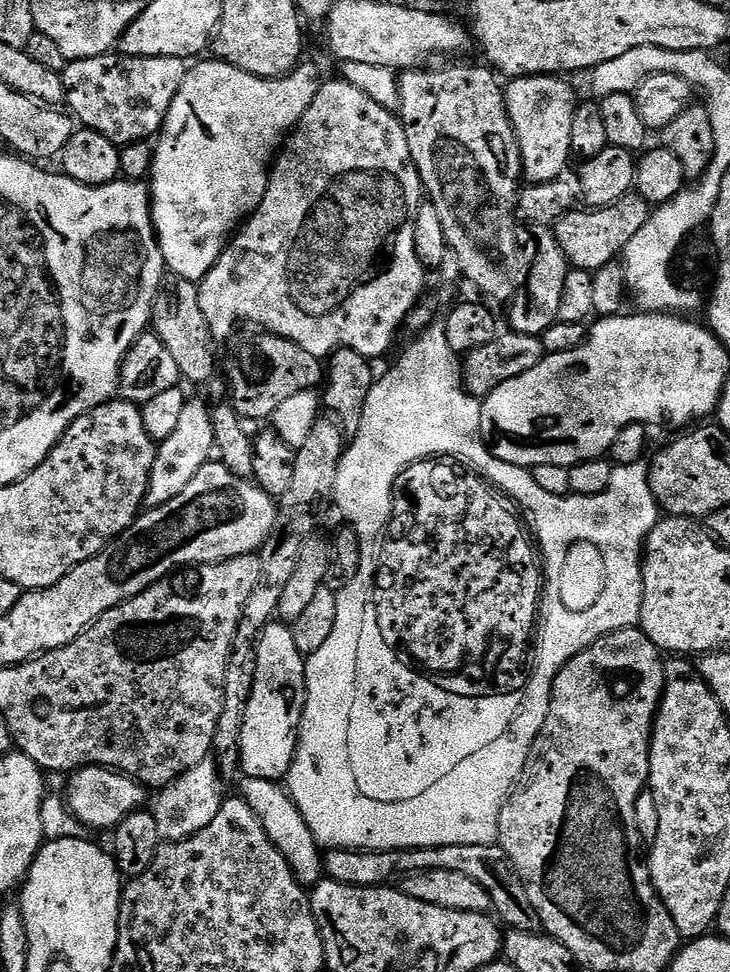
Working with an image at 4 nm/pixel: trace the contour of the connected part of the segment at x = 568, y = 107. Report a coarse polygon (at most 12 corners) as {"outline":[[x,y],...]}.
{"outline":[[556,74],[521,76],[504,104],[522,176],[561,179],[578,100]]}

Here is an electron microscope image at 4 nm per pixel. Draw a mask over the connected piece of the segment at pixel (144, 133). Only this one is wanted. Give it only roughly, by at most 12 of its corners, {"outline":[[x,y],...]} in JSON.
{"outline":[[173,56],[69,60],[64,104],[118,146],[159,137]]}

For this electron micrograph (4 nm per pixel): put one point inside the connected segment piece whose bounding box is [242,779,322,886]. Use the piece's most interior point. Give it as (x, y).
(280, 817)

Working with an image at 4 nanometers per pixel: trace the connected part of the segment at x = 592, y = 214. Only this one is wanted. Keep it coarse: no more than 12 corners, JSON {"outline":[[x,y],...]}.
{"outline":[[629,194],[608,208],[566,213],[554,235],[572,268],[594,273],[646,226]]}

